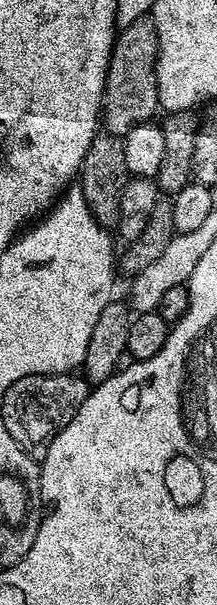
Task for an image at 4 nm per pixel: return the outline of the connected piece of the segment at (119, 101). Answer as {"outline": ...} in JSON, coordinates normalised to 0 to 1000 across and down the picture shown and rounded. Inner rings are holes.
{"outline":[[[677,28],[608,35],[539,53],[507,84],[507,106],[488,116],[488,139],[470,149],[465,202],[539,226],[571,226],[627,207],[687,203],[733,182],[728,142],[710,109],[728,99],[728,63],[710,33]]]}

